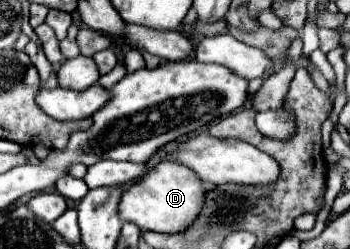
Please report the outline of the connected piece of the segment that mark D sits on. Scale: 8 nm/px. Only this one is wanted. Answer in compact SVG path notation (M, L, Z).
M159 161L139 181L125 187L117 209L123 221L135 223L139 229L177 233L185 231L189 223L193 223L193 219L199 215L203 207L203 195L205 183L189 167L175 161Z

